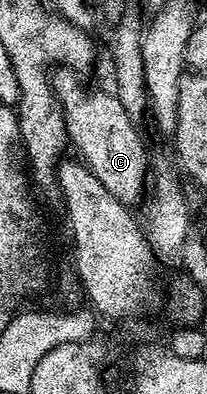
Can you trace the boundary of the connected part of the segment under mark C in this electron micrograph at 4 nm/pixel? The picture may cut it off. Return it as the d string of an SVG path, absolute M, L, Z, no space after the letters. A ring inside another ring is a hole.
M58 67L51 76L53 92L58 98L62 110L65 111L65 126L68 139L73 142L79 150L80 159L85 163L101 184L120 203L128 206L135 206L143 194L145 178L147 176L147 150L143 140L136 128L136 121L130 117L123 104L114 93L101 90L89 90L83 87L82 78L78 71L69 67Z

